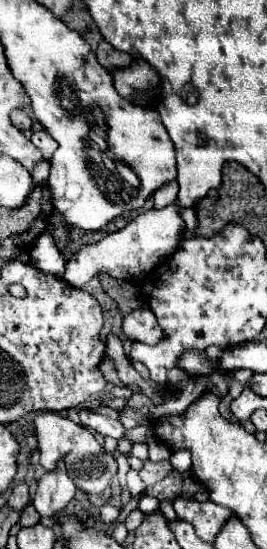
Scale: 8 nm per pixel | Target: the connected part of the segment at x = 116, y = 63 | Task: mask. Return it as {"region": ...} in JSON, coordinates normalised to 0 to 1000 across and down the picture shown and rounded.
{"region":[[[382,73],[382,77],[367,80],[360,106],[367,106],[367,113],[375,113],[390,124],[404,124],[404,128],[464,124],[464,120],[479,120],[479,117],[494,113],[494,102],[487,102],[487,98],[457,98],[457,95],[442,95],[442,91],[419,87],[397,73]]]}

